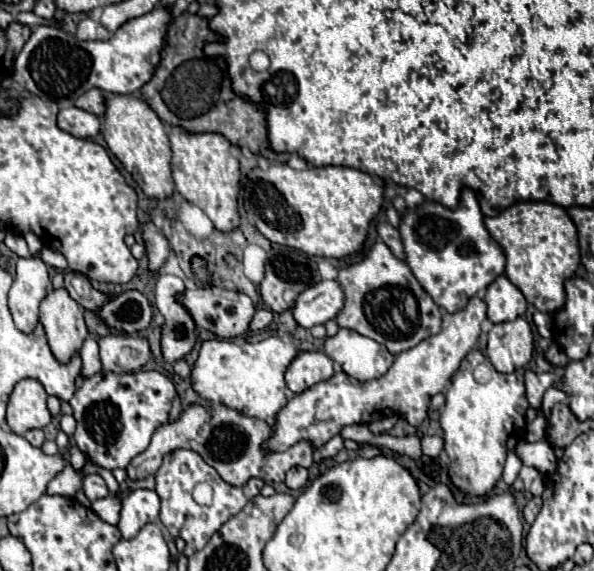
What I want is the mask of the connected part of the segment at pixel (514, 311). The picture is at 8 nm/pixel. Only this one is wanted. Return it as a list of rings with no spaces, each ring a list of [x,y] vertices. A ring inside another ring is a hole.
[[[503,274],[487,288],[485,304],[487,304],[487,318],[495,324],[515,320],[515,318],[523,316],[527,310],[525,296]]]

